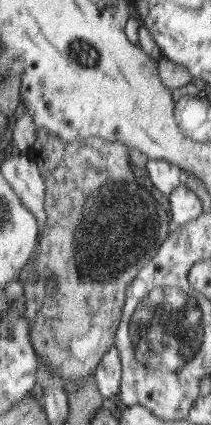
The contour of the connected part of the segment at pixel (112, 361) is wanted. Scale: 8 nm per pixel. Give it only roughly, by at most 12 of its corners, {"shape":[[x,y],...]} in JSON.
{"shape":[[118,348],[104,354],[94,374],[109,404],[120,392],[122,366]]}

